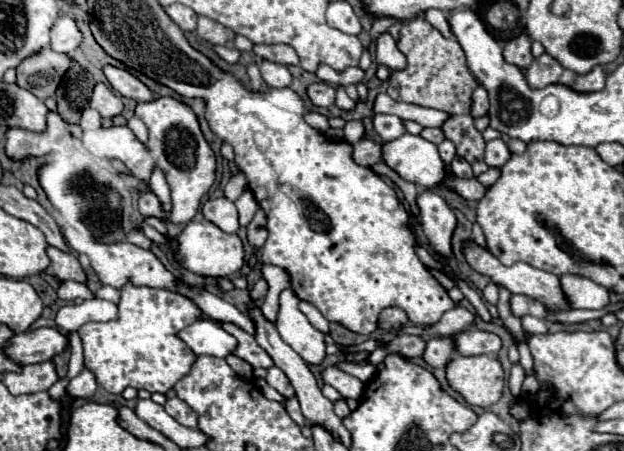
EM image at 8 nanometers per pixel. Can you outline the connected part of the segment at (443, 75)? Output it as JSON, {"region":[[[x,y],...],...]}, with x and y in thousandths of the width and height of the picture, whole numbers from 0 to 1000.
{"region":[[[663,38],[644,55],[638,109],[654,126],[654,149],[628,162],[622,180],[622,211],[647,228],[715,246],[720,264],[712,271],[707,286],[713,306],[731,322],[734,348],[747,353],[750,361],[772,353],[779,317],[772,295],[761,284],[760,264],[753,255],[753,233],[756,233],[753,215],[756,202],[766,193],[766,180],[753,162],[734,91],[728,82],[712,82],[679,38]]]}

